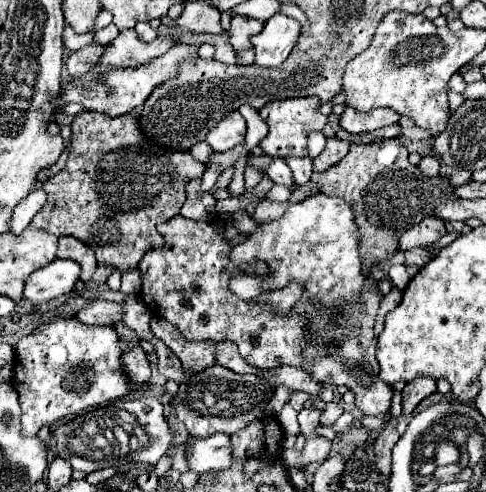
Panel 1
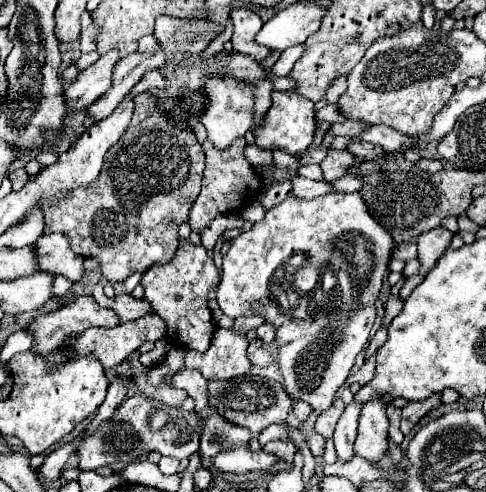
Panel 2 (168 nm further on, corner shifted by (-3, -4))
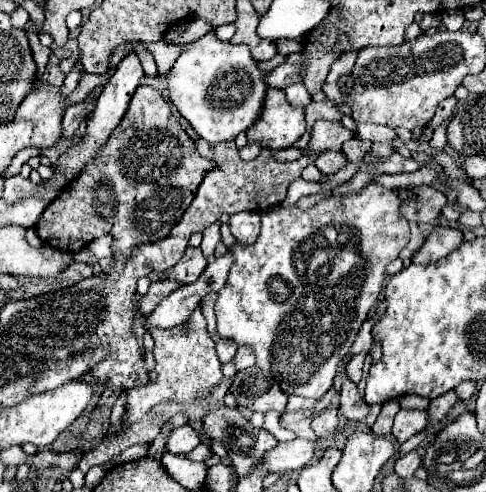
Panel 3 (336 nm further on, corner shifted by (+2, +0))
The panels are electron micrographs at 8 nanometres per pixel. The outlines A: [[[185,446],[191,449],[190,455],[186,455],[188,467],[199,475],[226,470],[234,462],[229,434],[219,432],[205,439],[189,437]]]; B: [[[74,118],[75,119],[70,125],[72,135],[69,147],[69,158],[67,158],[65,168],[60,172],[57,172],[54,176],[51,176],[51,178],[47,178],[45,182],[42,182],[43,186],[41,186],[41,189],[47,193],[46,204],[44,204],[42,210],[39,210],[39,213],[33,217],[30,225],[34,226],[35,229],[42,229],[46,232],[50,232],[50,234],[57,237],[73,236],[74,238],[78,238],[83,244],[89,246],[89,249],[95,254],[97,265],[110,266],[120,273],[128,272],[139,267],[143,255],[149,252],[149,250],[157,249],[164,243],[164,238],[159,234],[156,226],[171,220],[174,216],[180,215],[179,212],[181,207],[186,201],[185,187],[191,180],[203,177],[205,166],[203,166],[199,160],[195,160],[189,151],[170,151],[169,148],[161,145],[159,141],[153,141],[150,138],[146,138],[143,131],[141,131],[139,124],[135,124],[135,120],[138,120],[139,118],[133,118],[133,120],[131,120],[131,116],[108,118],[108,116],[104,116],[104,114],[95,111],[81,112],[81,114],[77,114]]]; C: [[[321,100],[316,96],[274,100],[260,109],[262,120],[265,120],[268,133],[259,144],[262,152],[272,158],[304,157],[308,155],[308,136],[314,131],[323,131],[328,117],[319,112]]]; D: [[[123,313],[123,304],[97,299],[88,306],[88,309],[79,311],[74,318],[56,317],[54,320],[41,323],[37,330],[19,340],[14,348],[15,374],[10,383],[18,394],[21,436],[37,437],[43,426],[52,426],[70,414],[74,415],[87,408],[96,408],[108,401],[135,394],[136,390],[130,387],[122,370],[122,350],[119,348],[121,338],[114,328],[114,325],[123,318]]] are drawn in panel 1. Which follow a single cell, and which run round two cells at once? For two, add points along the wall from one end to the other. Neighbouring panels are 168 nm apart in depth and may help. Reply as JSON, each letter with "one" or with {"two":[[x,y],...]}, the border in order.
{"A":"one","B":"one","C":"one","D":{"two":[[74,317],[89,325],[113,326]]}}

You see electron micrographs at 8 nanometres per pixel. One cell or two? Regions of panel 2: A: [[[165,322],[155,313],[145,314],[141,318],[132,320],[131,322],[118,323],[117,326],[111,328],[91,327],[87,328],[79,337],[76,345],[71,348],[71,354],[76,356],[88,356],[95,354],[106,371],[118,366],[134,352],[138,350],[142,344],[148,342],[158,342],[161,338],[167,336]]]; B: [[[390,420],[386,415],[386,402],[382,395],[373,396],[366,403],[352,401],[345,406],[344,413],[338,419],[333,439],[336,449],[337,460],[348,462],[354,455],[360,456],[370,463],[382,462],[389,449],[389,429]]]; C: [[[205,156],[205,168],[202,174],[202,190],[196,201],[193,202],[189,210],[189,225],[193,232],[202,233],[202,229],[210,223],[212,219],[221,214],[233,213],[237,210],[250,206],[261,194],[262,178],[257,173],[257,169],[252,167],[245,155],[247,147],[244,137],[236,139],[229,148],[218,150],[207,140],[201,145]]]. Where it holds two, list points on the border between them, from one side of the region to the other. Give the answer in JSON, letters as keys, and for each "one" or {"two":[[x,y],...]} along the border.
{"A":"one","B":{"two":[[363,403],[359,411],[356,437],[353,441],[353,451],[355,454]]},"C":"one"}

